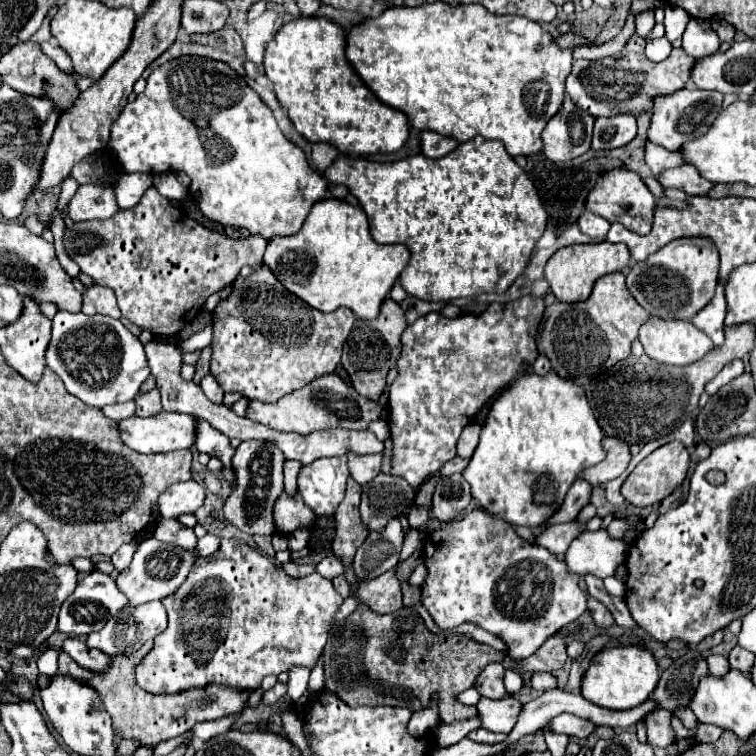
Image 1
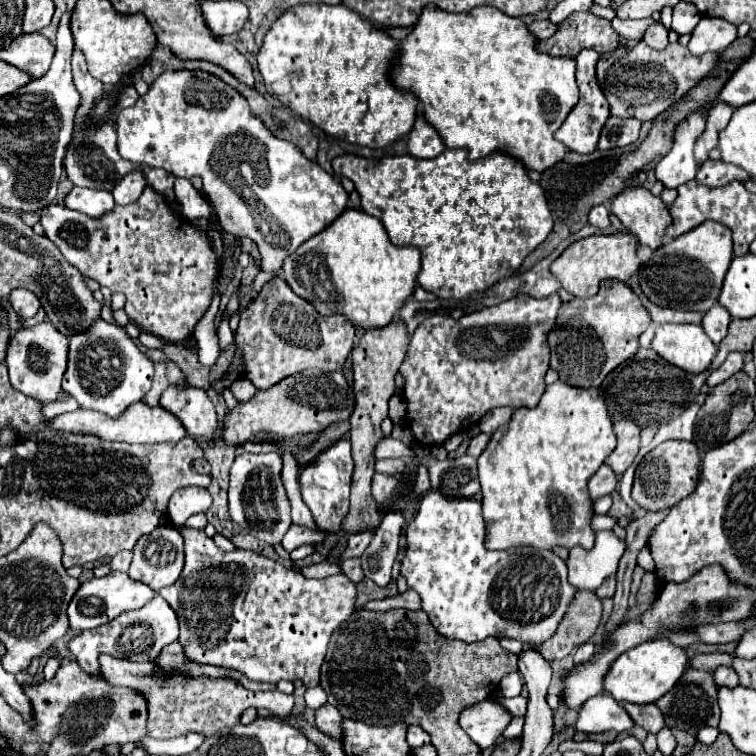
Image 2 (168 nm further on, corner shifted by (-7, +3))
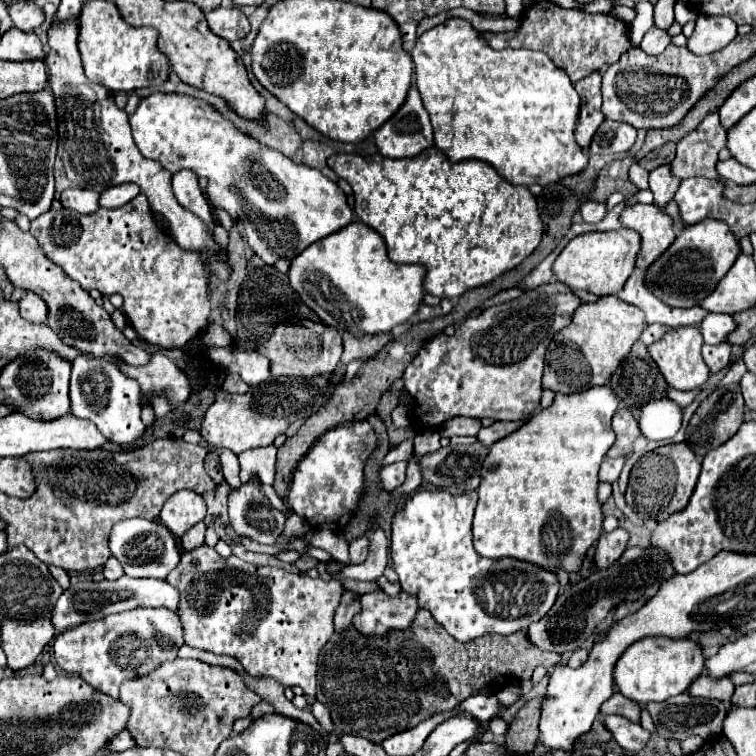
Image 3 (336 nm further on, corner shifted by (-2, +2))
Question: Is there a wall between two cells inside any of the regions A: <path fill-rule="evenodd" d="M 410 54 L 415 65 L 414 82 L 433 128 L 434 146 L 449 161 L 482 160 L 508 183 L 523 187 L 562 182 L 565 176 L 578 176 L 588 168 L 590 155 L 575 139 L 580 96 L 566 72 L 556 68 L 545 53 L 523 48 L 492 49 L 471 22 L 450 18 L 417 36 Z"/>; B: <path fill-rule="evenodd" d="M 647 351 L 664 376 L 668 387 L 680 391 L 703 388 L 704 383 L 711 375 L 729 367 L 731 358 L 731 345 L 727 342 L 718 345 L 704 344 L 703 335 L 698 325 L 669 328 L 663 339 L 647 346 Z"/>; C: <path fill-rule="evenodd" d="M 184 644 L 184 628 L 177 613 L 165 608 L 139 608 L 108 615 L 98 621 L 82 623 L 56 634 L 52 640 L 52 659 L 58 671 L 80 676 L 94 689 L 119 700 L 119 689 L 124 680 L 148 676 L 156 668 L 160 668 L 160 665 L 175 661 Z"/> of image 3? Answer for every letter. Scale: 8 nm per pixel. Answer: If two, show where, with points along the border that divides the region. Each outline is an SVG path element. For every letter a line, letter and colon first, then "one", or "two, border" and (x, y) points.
A: one
B: two, border (703, 343), (700, 354), (711, 374)
C: one

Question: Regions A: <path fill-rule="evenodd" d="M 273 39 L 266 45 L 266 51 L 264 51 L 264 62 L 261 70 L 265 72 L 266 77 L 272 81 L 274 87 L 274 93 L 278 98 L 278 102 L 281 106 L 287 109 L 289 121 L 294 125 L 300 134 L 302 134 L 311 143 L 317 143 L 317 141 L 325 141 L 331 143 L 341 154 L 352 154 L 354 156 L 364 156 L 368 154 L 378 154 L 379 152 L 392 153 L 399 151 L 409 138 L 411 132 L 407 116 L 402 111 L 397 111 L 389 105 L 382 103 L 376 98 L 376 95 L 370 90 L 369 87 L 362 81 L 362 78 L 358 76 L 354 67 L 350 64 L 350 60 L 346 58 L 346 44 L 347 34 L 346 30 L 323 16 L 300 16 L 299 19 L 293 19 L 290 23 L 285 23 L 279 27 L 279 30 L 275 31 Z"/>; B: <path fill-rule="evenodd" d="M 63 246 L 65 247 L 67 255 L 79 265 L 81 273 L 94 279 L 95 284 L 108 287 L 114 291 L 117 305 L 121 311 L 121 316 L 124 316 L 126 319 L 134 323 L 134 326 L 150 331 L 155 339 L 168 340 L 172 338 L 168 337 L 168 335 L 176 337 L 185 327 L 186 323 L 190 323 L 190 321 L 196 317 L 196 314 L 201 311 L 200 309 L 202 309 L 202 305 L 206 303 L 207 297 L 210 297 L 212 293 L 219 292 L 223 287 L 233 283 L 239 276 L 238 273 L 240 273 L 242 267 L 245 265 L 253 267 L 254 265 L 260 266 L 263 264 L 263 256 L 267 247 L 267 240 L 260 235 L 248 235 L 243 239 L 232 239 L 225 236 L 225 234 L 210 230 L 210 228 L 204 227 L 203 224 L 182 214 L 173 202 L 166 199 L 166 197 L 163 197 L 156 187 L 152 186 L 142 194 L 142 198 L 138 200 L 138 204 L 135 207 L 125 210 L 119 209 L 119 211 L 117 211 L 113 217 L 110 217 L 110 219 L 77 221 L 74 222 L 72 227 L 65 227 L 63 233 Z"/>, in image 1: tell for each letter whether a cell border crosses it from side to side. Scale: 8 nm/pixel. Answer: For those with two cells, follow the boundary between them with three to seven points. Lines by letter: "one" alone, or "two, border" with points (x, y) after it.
A: one
B: one

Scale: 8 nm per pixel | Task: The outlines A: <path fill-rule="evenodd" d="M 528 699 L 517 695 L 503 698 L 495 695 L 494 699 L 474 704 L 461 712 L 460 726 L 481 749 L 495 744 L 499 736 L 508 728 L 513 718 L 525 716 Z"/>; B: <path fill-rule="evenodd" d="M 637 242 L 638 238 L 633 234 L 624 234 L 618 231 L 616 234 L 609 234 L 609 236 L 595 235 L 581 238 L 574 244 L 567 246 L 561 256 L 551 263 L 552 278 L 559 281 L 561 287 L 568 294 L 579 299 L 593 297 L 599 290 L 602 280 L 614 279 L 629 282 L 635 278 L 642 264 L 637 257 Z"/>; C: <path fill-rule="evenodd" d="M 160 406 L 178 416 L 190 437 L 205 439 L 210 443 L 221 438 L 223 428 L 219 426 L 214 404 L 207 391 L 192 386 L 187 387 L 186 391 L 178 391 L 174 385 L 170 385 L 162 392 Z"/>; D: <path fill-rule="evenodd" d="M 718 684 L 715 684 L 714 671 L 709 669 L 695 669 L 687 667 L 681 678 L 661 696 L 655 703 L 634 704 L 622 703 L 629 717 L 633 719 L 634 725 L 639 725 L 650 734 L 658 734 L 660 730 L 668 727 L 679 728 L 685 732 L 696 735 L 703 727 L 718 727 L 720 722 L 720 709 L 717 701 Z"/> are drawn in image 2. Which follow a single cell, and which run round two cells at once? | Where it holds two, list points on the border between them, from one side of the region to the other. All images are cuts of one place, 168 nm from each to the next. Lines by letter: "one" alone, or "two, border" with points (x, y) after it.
A: two, border (493, 700), (503, 705), (514, 716)
B: one
C: one
D: two, border (653, 703), (660, 709), (666, 726)

